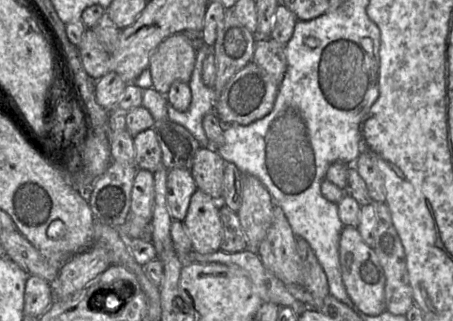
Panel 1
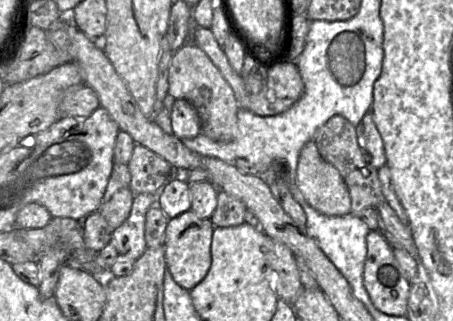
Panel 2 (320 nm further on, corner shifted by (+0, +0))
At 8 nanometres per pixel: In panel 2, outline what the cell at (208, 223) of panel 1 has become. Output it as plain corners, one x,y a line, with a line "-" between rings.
192,210
170,218
167,222
164,243
166,269
173,280
188,291
199,284
209,271
213,229
210,218
199,218

